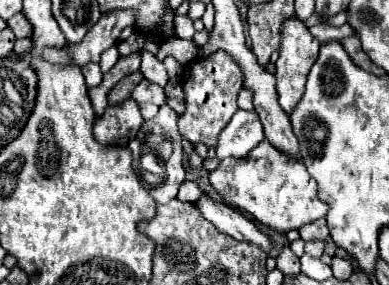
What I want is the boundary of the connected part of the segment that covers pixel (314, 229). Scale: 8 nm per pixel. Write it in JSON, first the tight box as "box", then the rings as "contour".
{"box":[300,219,330,241],"contour":[[[316,219],[304,227],[300,227],[300,239],[304,241],[326,241],[330,237],[328,233],[328,227],[326,227],[326,219]]]}

